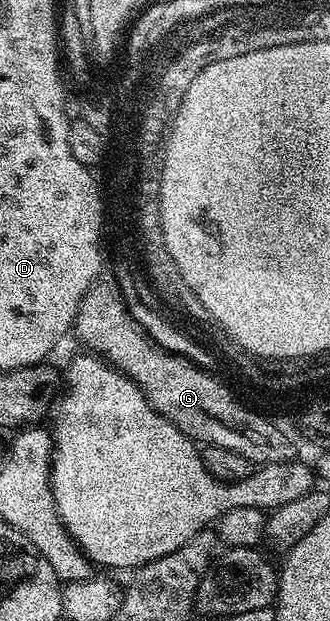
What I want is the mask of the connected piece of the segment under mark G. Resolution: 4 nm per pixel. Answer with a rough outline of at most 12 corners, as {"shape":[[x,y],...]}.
{"shape":[[97,284],[74,338],[193,441],[270,464],[292,439],[164,350]]}

